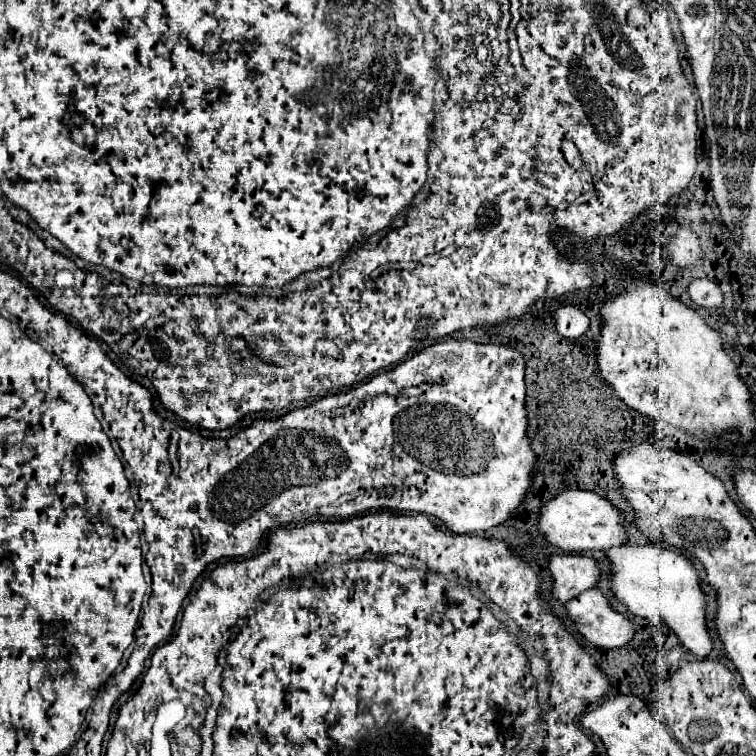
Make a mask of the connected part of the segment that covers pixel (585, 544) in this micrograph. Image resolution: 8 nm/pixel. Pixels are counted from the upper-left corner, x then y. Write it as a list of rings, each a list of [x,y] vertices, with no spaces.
[[[565,491],[541,505],[535,527],[557,549],[565,553],[579,553],[599,549],[605,551],[615,545],[623,545],[627,539],[627,525],[619,517],[617,509],[601,495],[593,491]]]

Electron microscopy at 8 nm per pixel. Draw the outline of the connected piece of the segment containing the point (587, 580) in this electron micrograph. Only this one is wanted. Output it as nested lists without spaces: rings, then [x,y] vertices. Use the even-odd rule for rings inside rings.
[[[551,555],[547,559],[547,569],[553,579],[551,595],[561,603],[567,603],[581,591],[593,589],[599,581],[595,561],[583,555]]]

